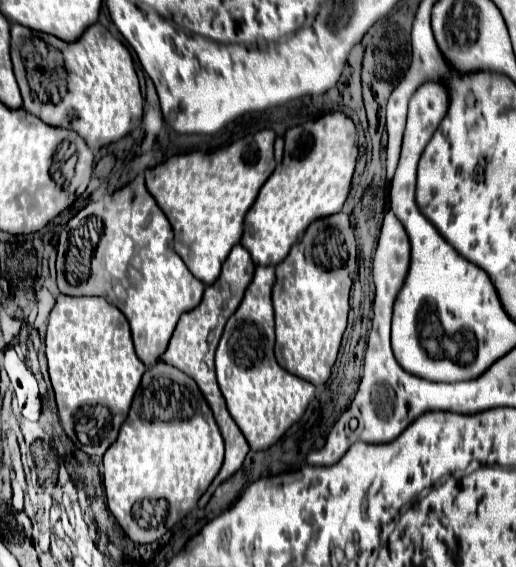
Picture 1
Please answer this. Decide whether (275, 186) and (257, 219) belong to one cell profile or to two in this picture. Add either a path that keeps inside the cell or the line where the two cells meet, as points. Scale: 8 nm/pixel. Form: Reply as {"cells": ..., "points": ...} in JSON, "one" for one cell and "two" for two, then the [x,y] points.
{"cells":"one","points":[[279,197],[258,208]]}

